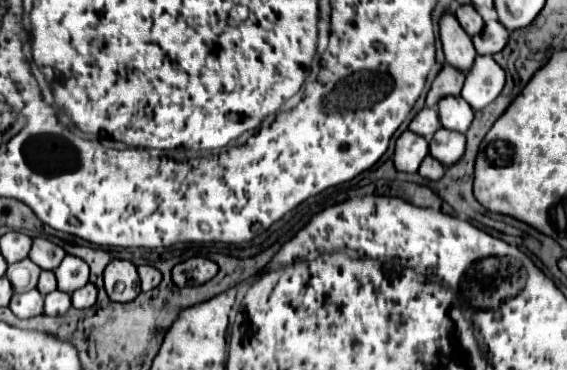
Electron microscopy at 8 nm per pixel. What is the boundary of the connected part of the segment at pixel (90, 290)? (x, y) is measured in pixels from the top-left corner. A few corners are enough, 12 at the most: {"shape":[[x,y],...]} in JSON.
{"shape":[[92,283],[72,293],[72,305],[86,309],[96,303]]}

